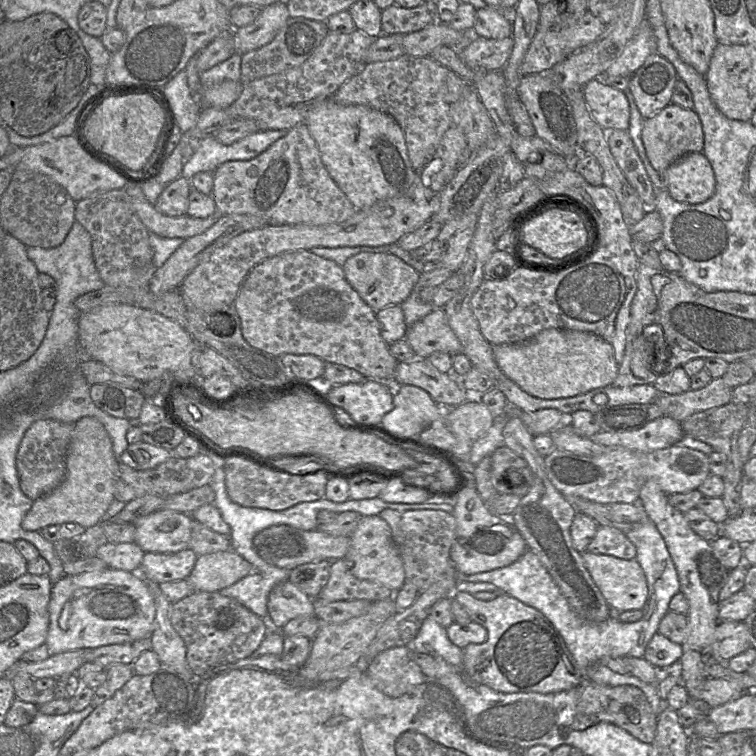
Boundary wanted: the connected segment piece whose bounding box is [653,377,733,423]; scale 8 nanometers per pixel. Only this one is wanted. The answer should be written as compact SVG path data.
M722 377L714 378L705 387L698 390L689 389L682 394L660 393L653 403L662 409L664 416L673 418L681 423L684 419L694 413L724 406L730 403L732 389L733 388L729 387L724 382Z

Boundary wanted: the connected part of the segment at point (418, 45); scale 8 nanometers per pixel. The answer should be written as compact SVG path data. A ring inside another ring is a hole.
M434 21L422 30L404 35L404 54L429 57L430 53L441 45L463 49L473 37L472 31L457 31L448 24Z

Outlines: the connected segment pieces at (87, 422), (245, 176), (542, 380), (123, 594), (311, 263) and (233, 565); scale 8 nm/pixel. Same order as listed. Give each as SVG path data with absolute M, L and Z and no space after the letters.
M90 416L77 420L66 454L64 480L53 491L33 501L22 520L22 528L26 531L40 531L50 525L77 523L86 529L98 524L115 500L114 487L119 463L103 424Z
M305 123L289 129L285 136L271 144L251 160L232 160L219 165L213 172L211 196L221 215L251 214L263 218L269 225L326 225L350 218L356 211L325 168L319 149Z
M548 328L523 342L492 345L492 351L506 377L541 399L569 398L609 386L619 370L612 345L585 331Z
M111 568L60 579L52 585L48 611L45 645L50 655L151 638L156 613L143 577Z
M310 250L288 251L257 264L243 281L234 300L244 339L253 347L274 356L312 354L325 362L352 368L366 378L393 380L398 360L381 336L376 312L346 279L343 267Z
M232 549L198 556L187 577L194 592L219 592L251 571L251 564Z

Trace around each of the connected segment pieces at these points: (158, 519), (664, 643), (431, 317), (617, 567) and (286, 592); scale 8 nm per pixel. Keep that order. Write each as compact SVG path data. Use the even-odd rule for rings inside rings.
M157 510L136 519L134 543L145 553L174 553L189 548L193 518L173 510Z
M656 633L648 643L644 659L654 668L664 673L677 672L677 664L682 656L682 645L670 641L660 633Z
M434 308L409 326L405 339L417 358L428 358L434 352L462 353L461 343L449 326L443 308Z
M588 551L582 553L582 558L592 579L612 609L612 613L645 608L648 599L647 581L643 569L636 559L625 560Z
M289 580L279 583L271 590L267 610L270 629L281 629L287 622L300 616L315 616L313 599Z

